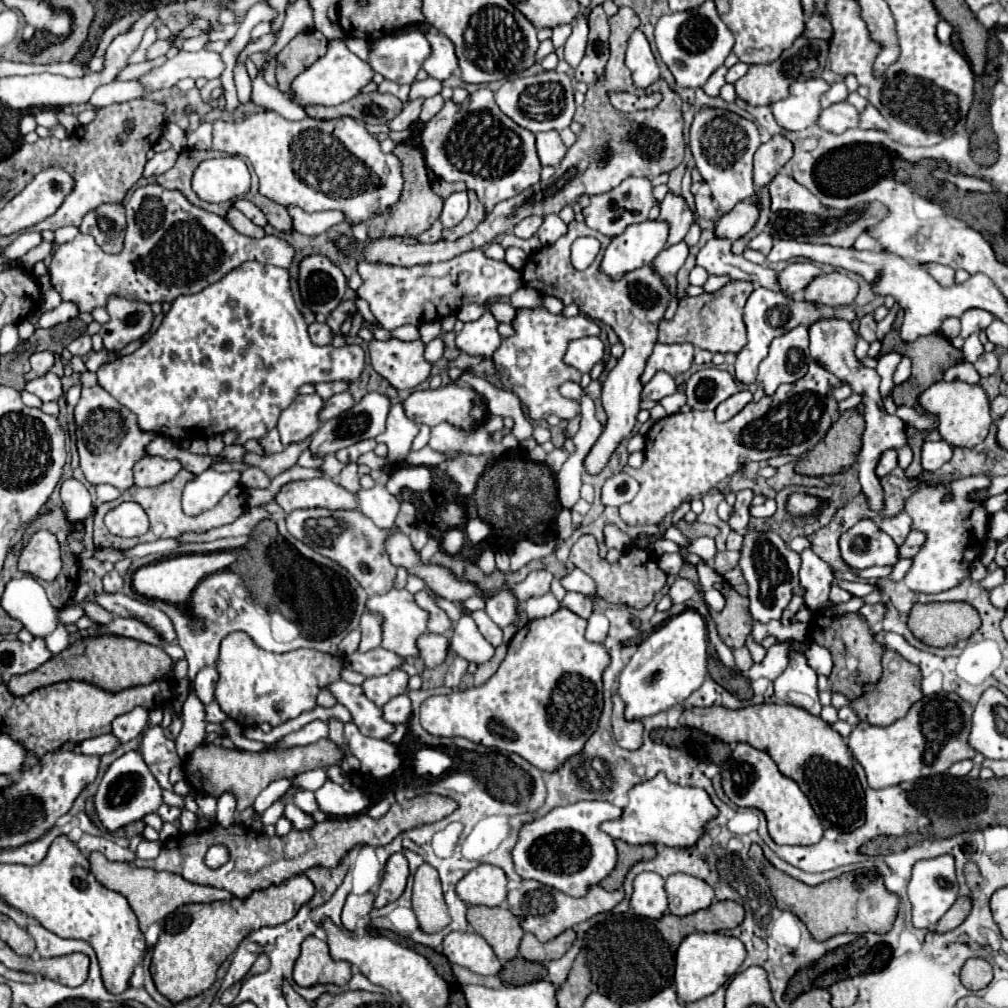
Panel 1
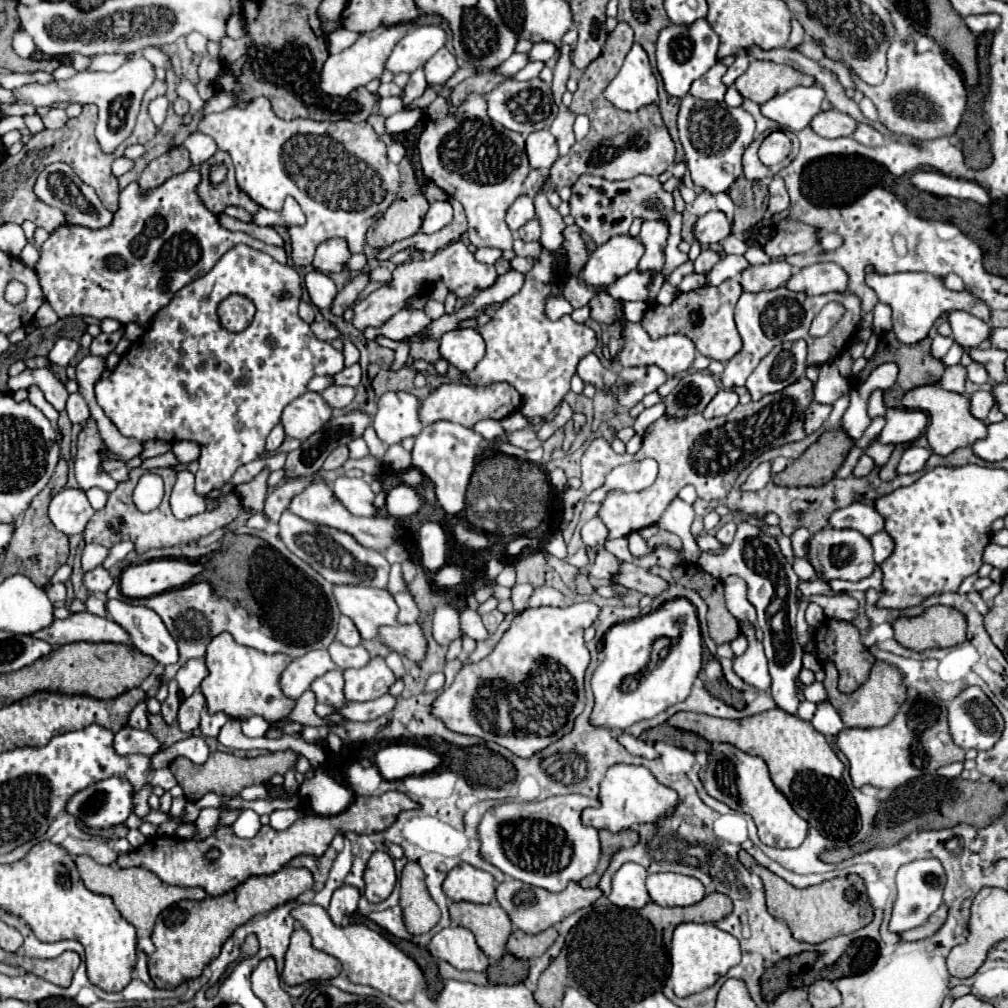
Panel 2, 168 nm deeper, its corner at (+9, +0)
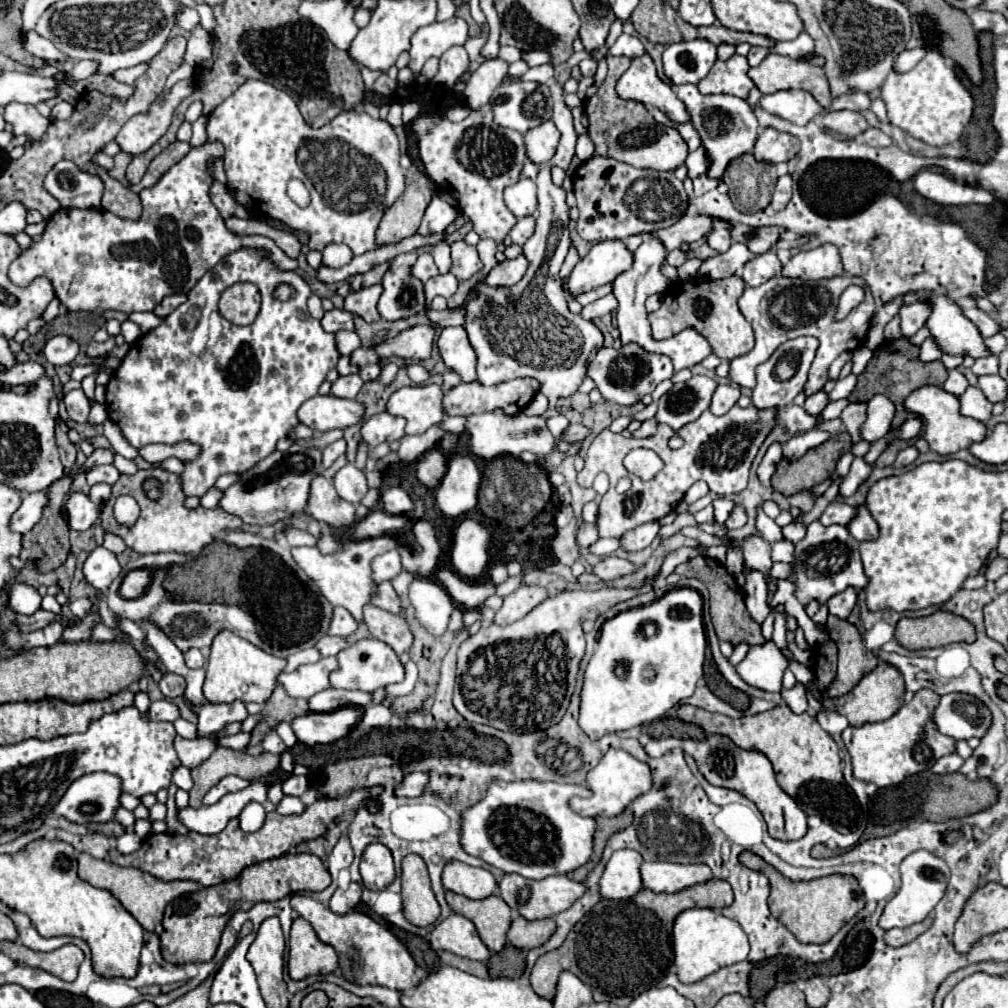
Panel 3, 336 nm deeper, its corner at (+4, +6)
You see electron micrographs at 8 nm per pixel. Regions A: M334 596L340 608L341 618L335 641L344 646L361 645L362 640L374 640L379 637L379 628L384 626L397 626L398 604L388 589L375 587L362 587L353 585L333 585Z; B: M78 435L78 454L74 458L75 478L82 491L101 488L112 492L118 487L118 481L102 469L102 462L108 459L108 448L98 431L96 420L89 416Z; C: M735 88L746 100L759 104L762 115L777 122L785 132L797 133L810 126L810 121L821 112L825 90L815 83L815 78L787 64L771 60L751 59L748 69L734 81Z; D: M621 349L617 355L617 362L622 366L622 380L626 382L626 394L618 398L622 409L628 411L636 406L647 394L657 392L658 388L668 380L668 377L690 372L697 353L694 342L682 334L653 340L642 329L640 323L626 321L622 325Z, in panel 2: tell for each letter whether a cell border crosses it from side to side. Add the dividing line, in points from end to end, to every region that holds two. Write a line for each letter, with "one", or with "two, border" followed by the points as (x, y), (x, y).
A: two, border (341, 615), (345, 614), (351, 619), (362, 639)
B: one
C: two, border (815, 83), (790, 87), (759, 105)
D: two, border (622, 367), (655, 364), (669, 376)

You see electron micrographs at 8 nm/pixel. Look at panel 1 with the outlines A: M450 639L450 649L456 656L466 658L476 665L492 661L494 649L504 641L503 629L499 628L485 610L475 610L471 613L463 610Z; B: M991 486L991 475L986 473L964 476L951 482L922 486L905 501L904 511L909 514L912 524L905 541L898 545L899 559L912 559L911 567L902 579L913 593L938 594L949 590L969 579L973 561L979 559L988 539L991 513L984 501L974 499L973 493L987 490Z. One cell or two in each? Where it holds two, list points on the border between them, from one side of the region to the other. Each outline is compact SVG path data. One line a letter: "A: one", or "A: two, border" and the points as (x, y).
A: two, border (470, 613), (469, 615), (478, 631), (494, 648)
B: two, border (912, 530), (919, 530), (925, 536), (923, 544), (912, 559)

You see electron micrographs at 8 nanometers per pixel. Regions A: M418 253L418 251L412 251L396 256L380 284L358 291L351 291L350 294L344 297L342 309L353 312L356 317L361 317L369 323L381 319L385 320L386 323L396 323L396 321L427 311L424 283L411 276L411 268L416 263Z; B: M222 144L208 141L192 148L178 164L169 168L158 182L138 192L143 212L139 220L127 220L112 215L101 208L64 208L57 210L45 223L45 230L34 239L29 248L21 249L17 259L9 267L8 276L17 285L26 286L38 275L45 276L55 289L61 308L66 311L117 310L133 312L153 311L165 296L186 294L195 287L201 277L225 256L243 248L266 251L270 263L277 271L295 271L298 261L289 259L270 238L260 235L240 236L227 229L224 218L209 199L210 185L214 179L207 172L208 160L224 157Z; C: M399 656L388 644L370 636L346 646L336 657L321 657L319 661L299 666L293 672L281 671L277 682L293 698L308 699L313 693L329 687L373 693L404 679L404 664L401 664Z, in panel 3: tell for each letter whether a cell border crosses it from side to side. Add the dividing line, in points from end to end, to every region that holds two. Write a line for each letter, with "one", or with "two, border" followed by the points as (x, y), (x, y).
A: two, border (380, 283), (381, 293), (377, 300), (376, 310), (381, 318)
B: one
C: two, border (336, 657), (337, 667), (328, 675), (330, 686)

